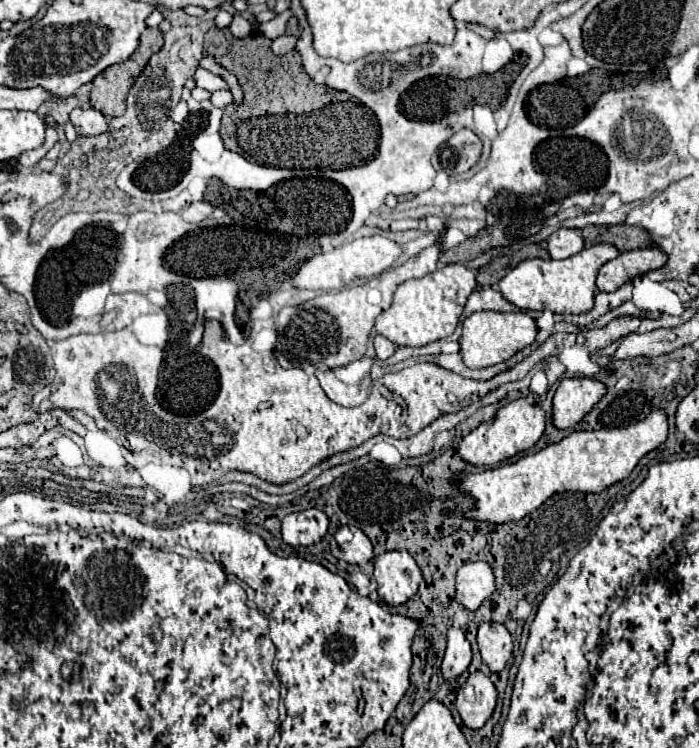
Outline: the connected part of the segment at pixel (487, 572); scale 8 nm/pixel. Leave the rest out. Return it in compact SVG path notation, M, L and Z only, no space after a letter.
M471 562L457 572L457 602L475 612L495 592L495 576L487 562Z

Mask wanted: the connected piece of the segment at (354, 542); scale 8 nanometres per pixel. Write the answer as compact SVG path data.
M341 525L333 538L335 540L331 540L331 554L335 558L357 566L363 566L373 558L373 546L359 528Z

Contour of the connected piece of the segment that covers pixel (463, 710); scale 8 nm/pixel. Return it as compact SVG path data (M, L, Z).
M483 672L469 674L467 682L457 690L457 710L467 728L479 730L491 718L497 702L497 690Z

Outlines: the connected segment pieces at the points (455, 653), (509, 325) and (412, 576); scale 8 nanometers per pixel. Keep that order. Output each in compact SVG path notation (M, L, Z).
M449 628L447 632L447 652L441 664L441 674L445 682L457 680L471 664L471 644L459 628Z
M481 310L465 318L461 334L461 354L469 368L487 368L509 360L515 352L531 346L537 336L537 322L525 312L493 312Z
M393 550L375 560L375 580L379 598L387 606L399 606L417 592L423 576L409 552Z

